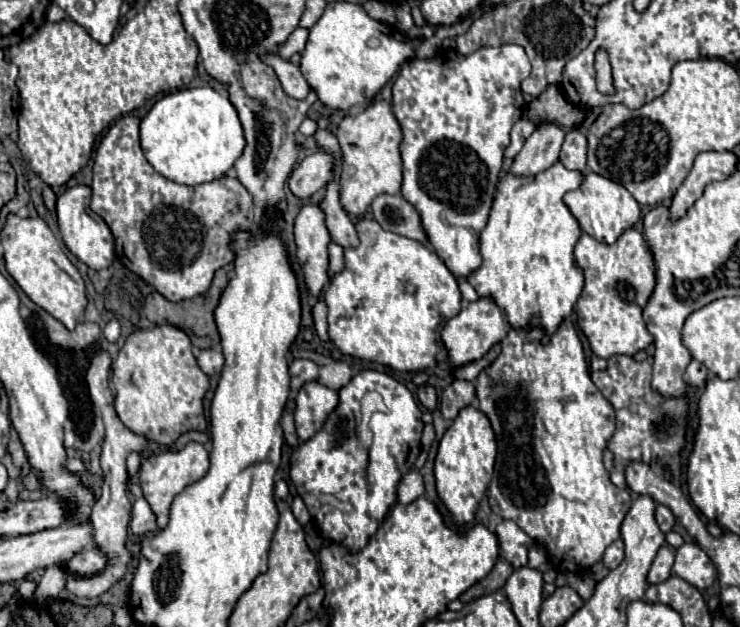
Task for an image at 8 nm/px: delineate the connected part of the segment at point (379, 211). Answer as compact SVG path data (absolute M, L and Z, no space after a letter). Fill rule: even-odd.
M378 195L372 201L372 213L384 231L392 231L422 243L426 241L416 209L404 201L402 195Z

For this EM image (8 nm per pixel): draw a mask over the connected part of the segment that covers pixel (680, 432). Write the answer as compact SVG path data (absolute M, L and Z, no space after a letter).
M612 355L604 371L592 371L592 381L616 411L616 431L608 441L608 449L614 453L614 465L620 473L630 461L644 461L648 465L662 461L664 467L670 467L674 475L678 475L680 459L676 457L684 445L688 415L686 399L666 399L656 395L650 387L650 375L652 357L634 361L634 357L628 355Z

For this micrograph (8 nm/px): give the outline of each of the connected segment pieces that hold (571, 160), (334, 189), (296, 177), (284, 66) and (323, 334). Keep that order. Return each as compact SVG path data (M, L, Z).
M578 127L568 131L566 141L562 145L560 161L568 169L586 171L586 135L582 135L582 131L578 131Z
M334 177L326 185L326 195L320 201L320 209L326 215L326 227L330 231L332 241L336 241L342 247L358 245L358 235L356 235L354 223L350 221L348 213L340 205L340 183L338 183L338 177Z
M318 151L310 157L306 157L290 175L288 187L294 197L308 199L318 189L322 189L332 179L332 167L334 161L330 155Z
M268 55L268 57L264 57L264 59L272 65L272 69L276 71L276 75L278 75L282 87L284 87L284 91L286 91L290 97L294 97L294 99L304 99L304 97L310 93L310 85L306 83L306 79L304 79L304 75L300 73L300 67L298 67L298 65L288 63L288 61L280 59L278 55Z
M321 299L317 301L317 303L312 309L314 328L318 336L324 341L329 341L327 330L327 311L327 306Z

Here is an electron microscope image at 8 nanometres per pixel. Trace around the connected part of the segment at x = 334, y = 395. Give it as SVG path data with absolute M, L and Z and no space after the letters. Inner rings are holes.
M310 381L304 383L296 395L296 409L294 409L294 425L300 441L312 439L326 423L326 415L338 407L338 391Z

